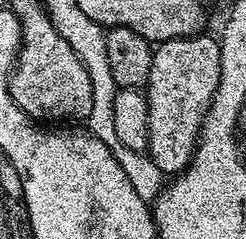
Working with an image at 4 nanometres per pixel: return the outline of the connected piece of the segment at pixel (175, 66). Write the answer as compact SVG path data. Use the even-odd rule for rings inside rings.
M198 33L195 35L185 35L181 39L169 39L166 43L156 44L153 56L151 57L151 77L149 84L143 89L145 100L147 101L147 133L149 134L149 145L147 148L147 156L168 177L176 177L188 167L193 160L193 150L197 148L197 138L201 135L201 126L205 120L205 115L209 111L211 101L215 97L215 89L219 89L219 77L221 76L221 45L216 38L213 39L206 33Z

